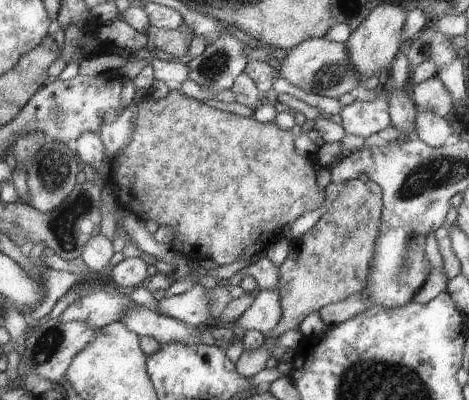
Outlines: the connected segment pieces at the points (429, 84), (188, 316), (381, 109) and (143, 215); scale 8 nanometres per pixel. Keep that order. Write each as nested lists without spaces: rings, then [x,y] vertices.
[[[434,75],[413,88],[411,101],[419,110],[427,110],[437,116],[451,117],[451,96],[441,80]]]
[[[193,285],[181,294],[156,300],[153,312],[193,327],[205,327],[209,318],[209,298],[205,290],[203,286]]]
[[[381,92],[369,102],[353,101],[340,109],[341,124],[346,134],[363,137],[366,141],[390,124],[387,95]]]
[[[172,86],[170,92],[163,98],[155,100],[149,96],[143,101],[137,105],[136,115],[133,117],[130,142],[118,152],[117,156],[113,157],[109,164],[106,184],[115,194],[119,208],[129,210],[131,214],[135,214],[137,218],[145,222],[152,220],[158,226],[173,228],[173,236],[169,244],[175,253],[181,253],[188,261],[196,263],[201,259],[207,259],[213,260],[219,266],[238,261],[244,249],[252,244],[258,244],[261,249],[269,250],[269,247],[280,238],[283,226],[289,225],[303,213],[316,210],[324,202],[325,192],[323,188],[318,188],[315,176],[319,164],[314,156],[301,156],[295,152],[290,129],[283,130],[275,122],[257,122],[252,117],[243,118],[237,114],[211,108],[204,102],[179,94],[176,86]]]

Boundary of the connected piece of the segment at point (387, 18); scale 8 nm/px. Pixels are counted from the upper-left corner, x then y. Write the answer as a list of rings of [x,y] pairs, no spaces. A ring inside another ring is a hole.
[[[377,4],[371,10],[371,14],[366,16],[347,38],[345,46],[348,49],[349,62],[355,68],[355,72],[359,74],[360,84],[363,84],[364,80],[367,80],[373,74],[380,73],[382,76],[385,75],[389,69],[391,61],[402,42],[401,30],[403,30],[405,16],[405,8],[401,8],[397,4]]]

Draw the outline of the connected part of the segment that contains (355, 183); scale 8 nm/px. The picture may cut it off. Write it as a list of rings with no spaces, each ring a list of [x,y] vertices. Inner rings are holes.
[[[346,179],[344,183],[319,220],[301,238],[290,240],[287,256],[278,268],[276,290],[280,296],[282,316],[277,326],[265,335],[259,348],[241,352],[234,363],[240,376],[248,378],[261,371],[270,358],[269,352],[276,347],[277,336],[298,328],[307,314],[364,291],[381,222],[381,188],[371,181],[360,182],[358,179]]]

